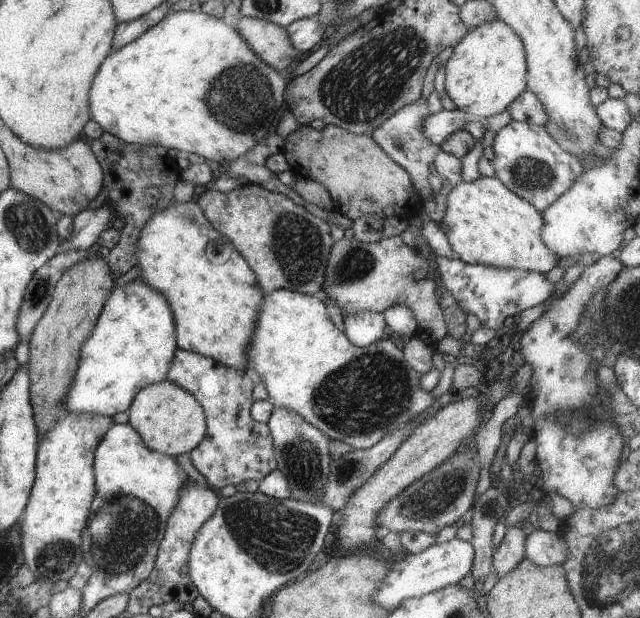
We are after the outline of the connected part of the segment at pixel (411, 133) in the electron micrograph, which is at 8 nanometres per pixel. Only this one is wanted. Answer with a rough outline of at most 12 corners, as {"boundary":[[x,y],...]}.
{"boundary":[[426,100],[400,107],[369,133],[410,175],[423,203],[440,146],[422,132]]}

